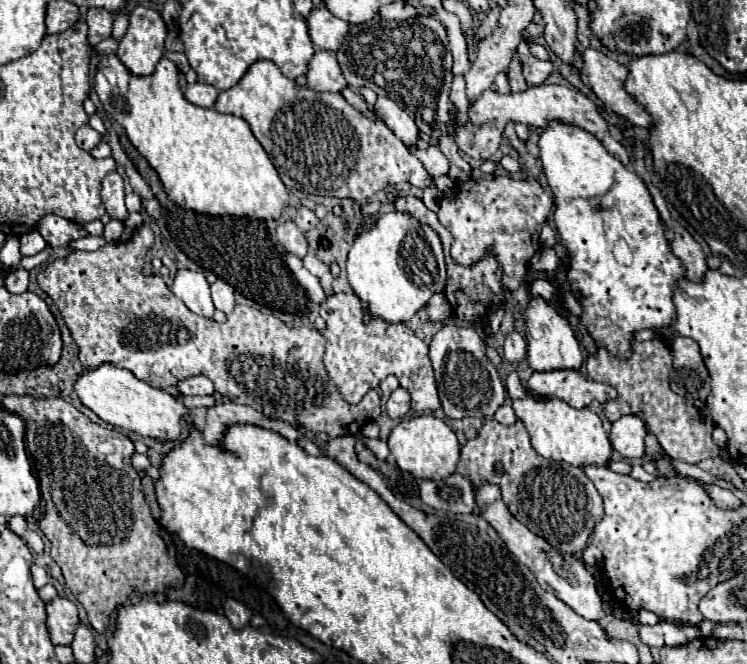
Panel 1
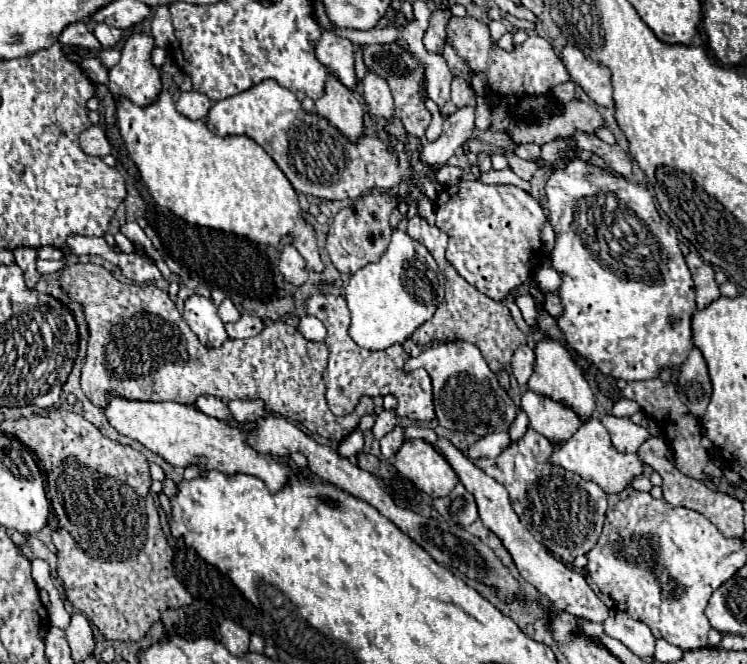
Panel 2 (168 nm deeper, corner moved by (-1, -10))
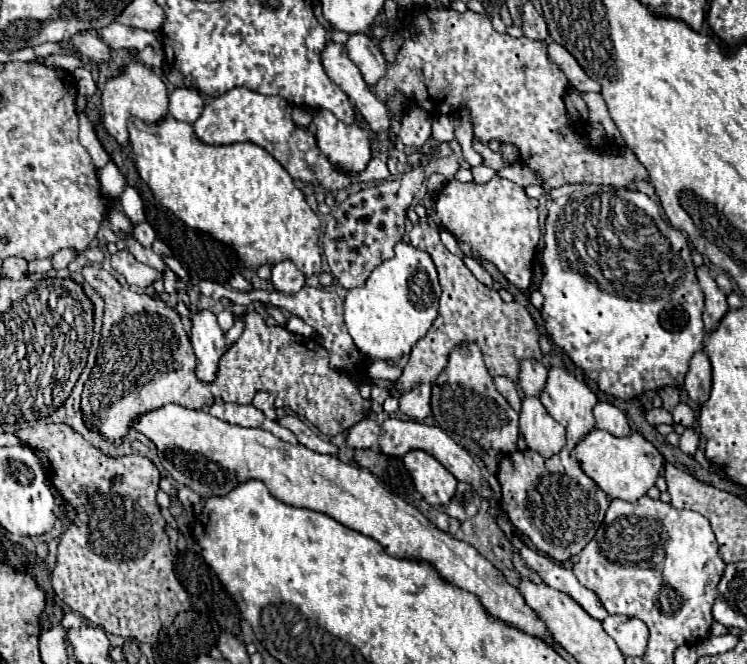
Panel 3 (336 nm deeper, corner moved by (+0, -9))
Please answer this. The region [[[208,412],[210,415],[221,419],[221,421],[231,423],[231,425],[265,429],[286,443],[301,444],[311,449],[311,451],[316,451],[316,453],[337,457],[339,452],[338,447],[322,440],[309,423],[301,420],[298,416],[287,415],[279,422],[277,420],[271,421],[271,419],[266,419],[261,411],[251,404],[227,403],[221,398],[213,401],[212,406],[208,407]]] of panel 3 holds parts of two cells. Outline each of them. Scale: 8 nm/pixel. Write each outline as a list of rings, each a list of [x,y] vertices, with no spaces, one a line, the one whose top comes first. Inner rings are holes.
[[[217,398],[213,401],[212,406],[208,407],[208,412],[210,415],[221,419],[221,421],[231,423],[231,425],[265,429],[286,443],[291,443],[292,445],[299,444],[298,438],[292,431],[283,427],[277,420],[271,421],[271,419],[266,419],[261,411],[251,404],[227,403],[221,400],[221,398]]]
[[[284,416],[283,419],[279,420],[279,424],[292,431],[292,433],[296,435],[296,438],[298,438],[299,444],[308,447],[311,451],[316,451],[316,453],[323,455],[330,455],[331,457],[337,457],[339,452],[338,447],[335,447],[334,444],[330,442],[322,440],[309,423],[305,422],[305,420],[301,420],[298,416]]]

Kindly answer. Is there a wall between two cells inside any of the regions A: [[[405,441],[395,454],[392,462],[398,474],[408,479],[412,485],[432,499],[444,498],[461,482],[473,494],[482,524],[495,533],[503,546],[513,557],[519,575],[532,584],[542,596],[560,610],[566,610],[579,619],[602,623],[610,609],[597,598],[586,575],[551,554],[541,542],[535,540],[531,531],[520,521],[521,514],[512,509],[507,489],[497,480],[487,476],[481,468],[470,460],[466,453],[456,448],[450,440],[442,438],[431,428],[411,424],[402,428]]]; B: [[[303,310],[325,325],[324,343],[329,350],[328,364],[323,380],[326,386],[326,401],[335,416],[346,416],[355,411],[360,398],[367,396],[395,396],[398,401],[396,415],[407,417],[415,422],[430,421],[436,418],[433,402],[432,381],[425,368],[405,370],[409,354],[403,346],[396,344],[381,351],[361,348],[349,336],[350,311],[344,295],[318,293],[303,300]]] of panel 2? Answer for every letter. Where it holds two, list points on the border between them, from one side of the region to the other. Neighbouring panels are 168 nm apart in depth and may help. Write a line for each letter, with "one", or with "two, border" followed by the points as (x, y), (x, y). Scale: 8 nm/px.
A: two, border (405, 441), (416, 438), (426, 441), (446, 461), (460, 481)
B: one

